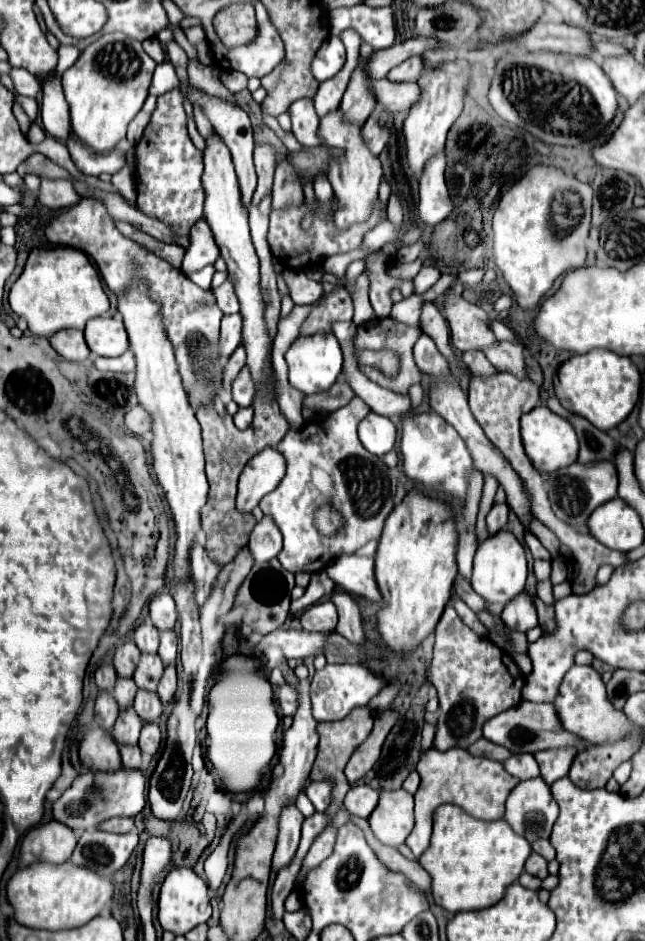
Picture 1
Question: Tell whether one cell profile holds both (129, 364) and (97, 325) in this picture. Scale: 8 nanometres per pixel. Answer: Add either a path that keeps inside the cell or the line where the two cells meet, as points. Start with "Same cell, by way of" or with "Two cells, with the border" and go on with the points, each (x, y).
Two cells, with the border (93, 357), (118, 357), (119, 355), (125, 353), (125, 351), (127, 351), (128, 348), (130, 348)

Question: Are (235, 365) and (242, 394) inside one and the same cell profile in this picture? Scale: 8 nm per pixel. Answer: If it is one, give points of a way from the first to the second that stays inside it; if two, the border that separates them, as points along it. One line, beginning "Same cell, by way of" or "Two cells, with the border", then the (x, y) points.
Two cells, with the border (230, 393), (231, 383), (234, 381), (234, 378), (239, 374), (239, 371), (241, 371), (241, 369), (243, 369), (244, 366), (246, 366)

